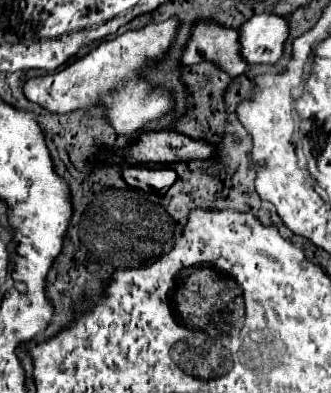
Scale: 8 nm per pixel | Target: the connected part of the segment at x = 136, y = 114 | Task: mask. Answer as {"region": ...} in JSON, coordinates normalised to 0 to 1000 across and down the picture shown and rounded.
{"region":[[[508,48],[483,64],[447,64],[417,79],[381,79],[375,89],[308,109],[296,125],[272,130],[254,150],[199,165],[181,181],[85,201],[73,211],[73,242],[85,257],[115,262],[151,288],[211,288],[248,272],[308,267],[326,282],[326,303],[350,338],[411,344],[441,313],[495,298],[526,282],[526,257],[495,242],[489,226],[453,221],[429,196],[423,176],[441,160],[471,160],[495,130],[514,120],[538,48]]]}

